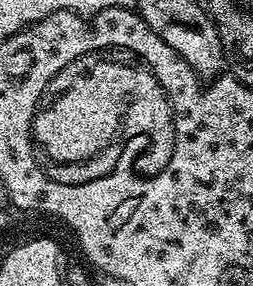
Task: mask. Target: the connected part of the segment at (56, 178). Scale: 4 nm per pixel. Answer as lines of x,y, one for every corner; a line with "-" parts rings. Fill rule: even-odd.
103,44
97,48
85,48
73,58
65,68
55,72
43,88
39,88
37,102
33,104
31,118
27,120
27,138
29,152
41,170
45,184
65,186
65,188
85,188
91,186
91,180
107,172
119,154
133,152
139,158
137,166
143,172
159,170
171,154
171,122
169,114
175,110
171,94
163,94
167,86
161,86
157,74
149,74
149,60
137,52
133,46
121,44
-
147,84
147,108
143,106
145,98
139,94
139,88

